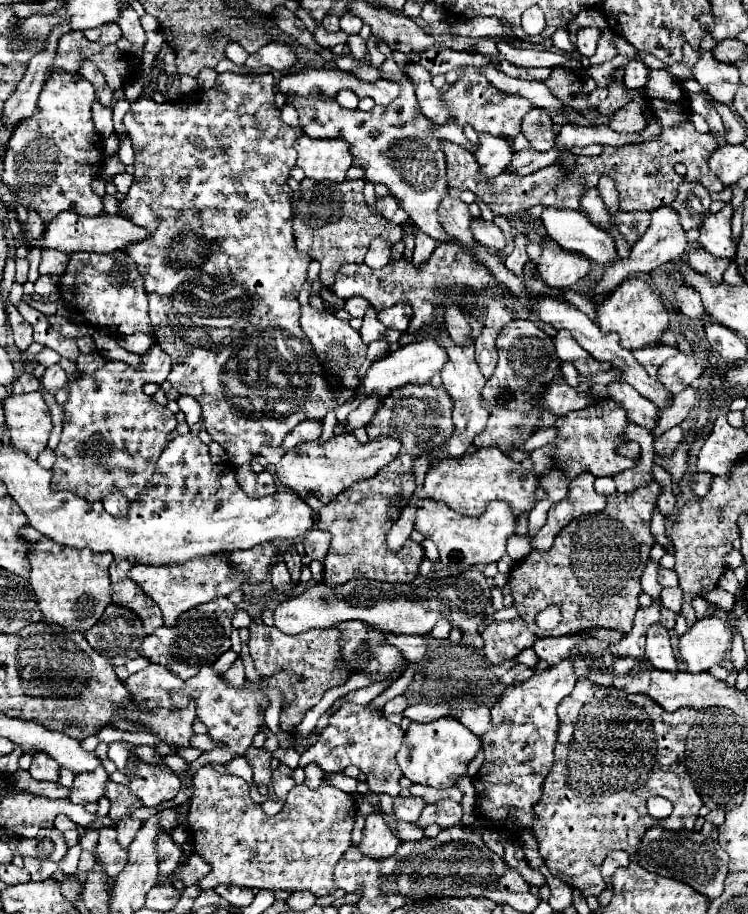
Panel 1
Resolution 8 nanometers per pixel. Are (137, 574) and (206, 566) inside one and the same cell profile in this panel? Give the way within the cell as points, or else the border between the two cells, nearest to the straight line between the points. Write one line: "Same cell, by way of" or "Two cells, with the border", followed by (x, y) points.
Same cell, by way of (172, 588)

